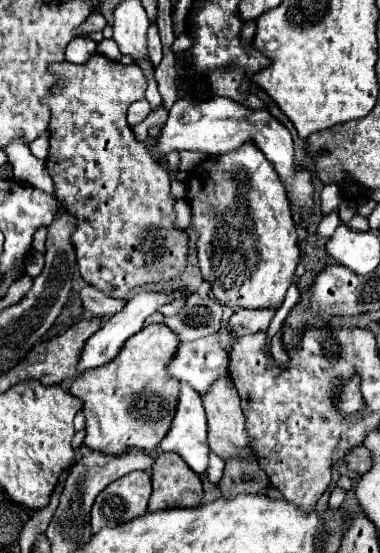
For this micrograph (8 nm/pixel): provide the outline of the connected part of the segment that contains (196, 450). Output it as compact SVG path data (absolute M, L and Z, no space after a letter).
M182 382L180 402L172 420L172 428L160 442L162 452L176 452L196 472L204 474L208 468L208 424L202 398L192 386Z

